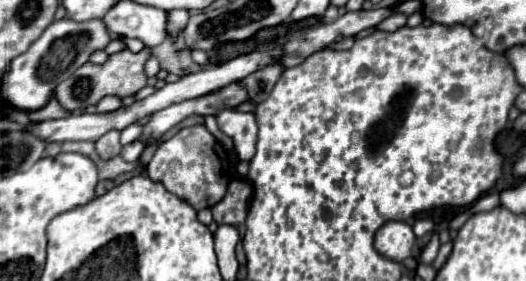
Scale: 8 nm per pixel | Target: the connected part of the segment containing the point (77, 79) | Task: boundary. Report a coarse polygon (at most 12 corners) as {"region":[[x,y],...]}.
{"region":[[150,49],[86,63],[54,89],[66,111],[146,85]]}

